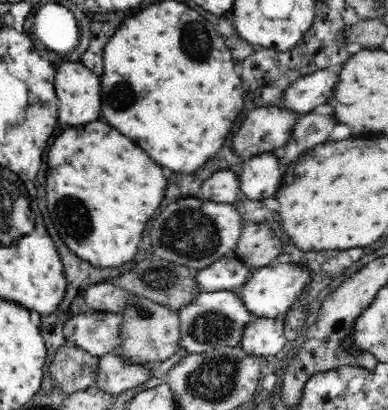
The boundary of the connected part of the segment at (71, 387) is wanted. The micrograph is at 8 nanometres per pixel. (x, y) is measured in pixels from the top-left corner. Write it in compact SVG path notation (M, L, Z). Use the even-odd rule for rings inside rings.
M66 344L56 350L48 367L54 386L66 394L86 391L96 385L100 358L78 345Z

